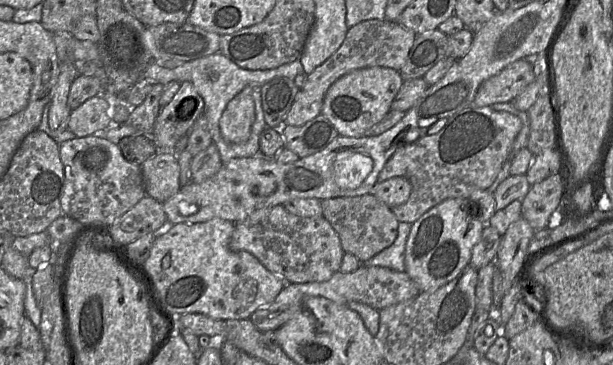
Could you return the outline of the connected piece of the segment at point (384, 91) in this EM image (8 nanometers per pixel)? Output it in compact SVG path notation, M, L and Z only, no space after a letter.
M368 67L352 71L329 88L324 97L321 114L340 136L363 137L391 110L391 104L403 82L400 72L388 67Z

